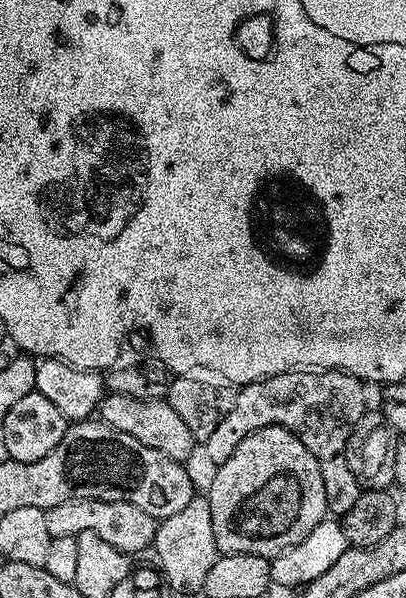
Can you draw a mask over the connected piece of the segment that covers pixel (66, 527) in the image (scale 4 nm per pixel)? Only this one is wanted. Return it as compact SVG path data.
M124 498L63 502L59 506L48 508L45 517L47 518L47 534L51 534L53 538L77 537L79 534L83 534L83 530L91 530L95 534L99 534L99 538L103 538L103 542L111 542L111 546L115 546L115 550L126 554L141 552L144 548L148 549L153 543L158 526L154 513L130 504Z

